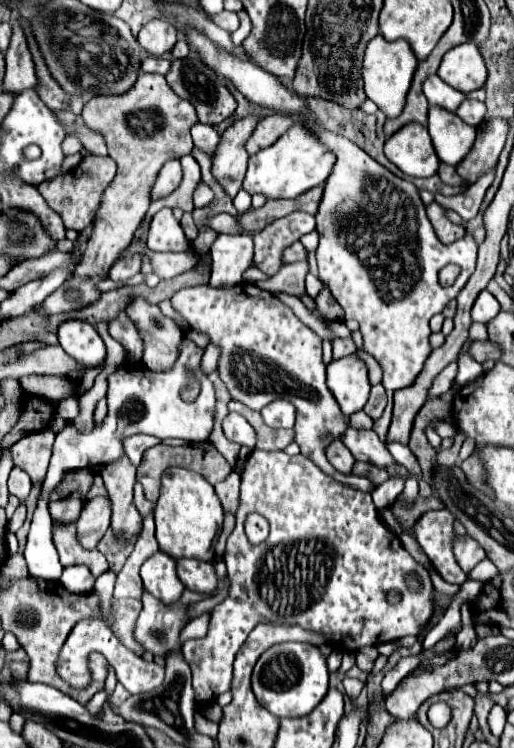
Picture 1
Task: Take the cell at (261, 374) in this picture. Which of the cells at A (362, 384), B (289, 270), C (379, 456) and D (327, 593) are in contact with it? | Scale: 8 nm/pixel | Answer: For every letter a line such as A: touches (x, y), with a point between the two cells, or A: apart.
A: touches (332, 394)
B: touches (264, 289)
C: touches (342, 431)
D: touches (332, 475)

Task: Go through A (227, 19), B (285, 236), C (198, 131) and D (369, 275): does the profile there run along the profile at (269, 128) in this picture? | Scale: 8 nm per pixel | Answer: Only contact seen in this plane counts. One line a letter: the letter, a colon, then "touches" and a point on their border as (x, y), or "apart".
A: apart
B: apart
C: apart
D: touches (289, 115)

